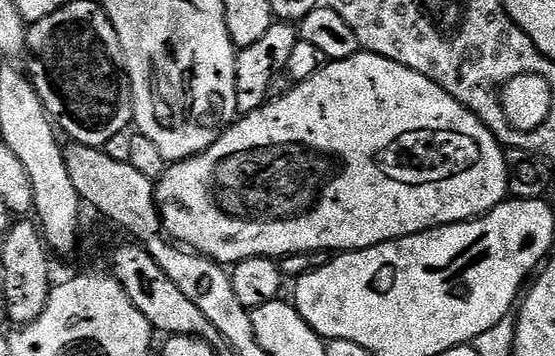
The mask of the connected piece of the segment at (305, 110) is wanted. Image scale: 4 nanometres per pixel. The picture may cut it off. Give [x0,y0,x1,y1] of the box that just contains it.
[155,50,508,266]

